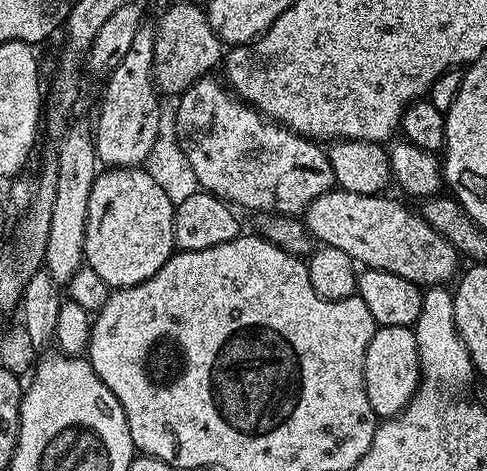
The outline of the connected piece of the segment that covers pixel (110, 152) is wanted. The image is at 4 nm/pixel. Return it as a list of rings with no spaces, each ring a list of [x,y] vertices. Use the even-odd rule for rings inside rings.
[[[141,26],[134,34],[134,42],[130,50],[118,62],[118,66],[107,73],[104,93],[100,96],[100,105],[96,108],[94,119],[94,137],[96,140],[96,159],[101,165],[113,168],[131,168],[147,161],[154,142],[160,132],[160,104],[156,101],[158,89],[152,82],[152,59],[154,58],[154,32],[151,27]]]

